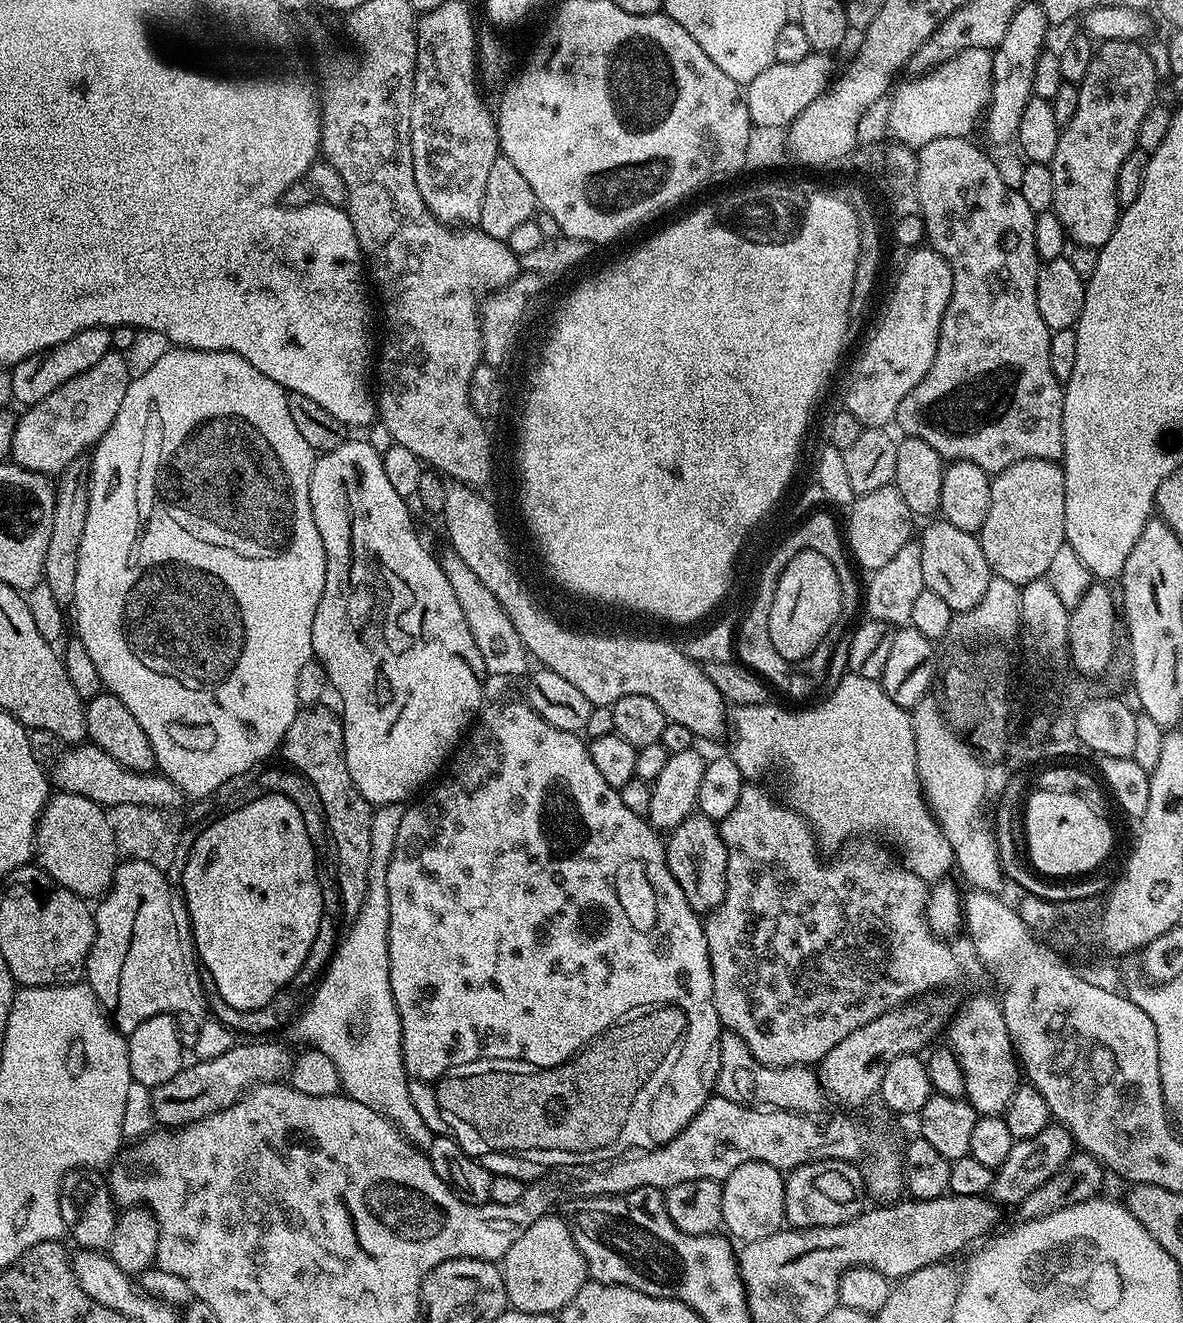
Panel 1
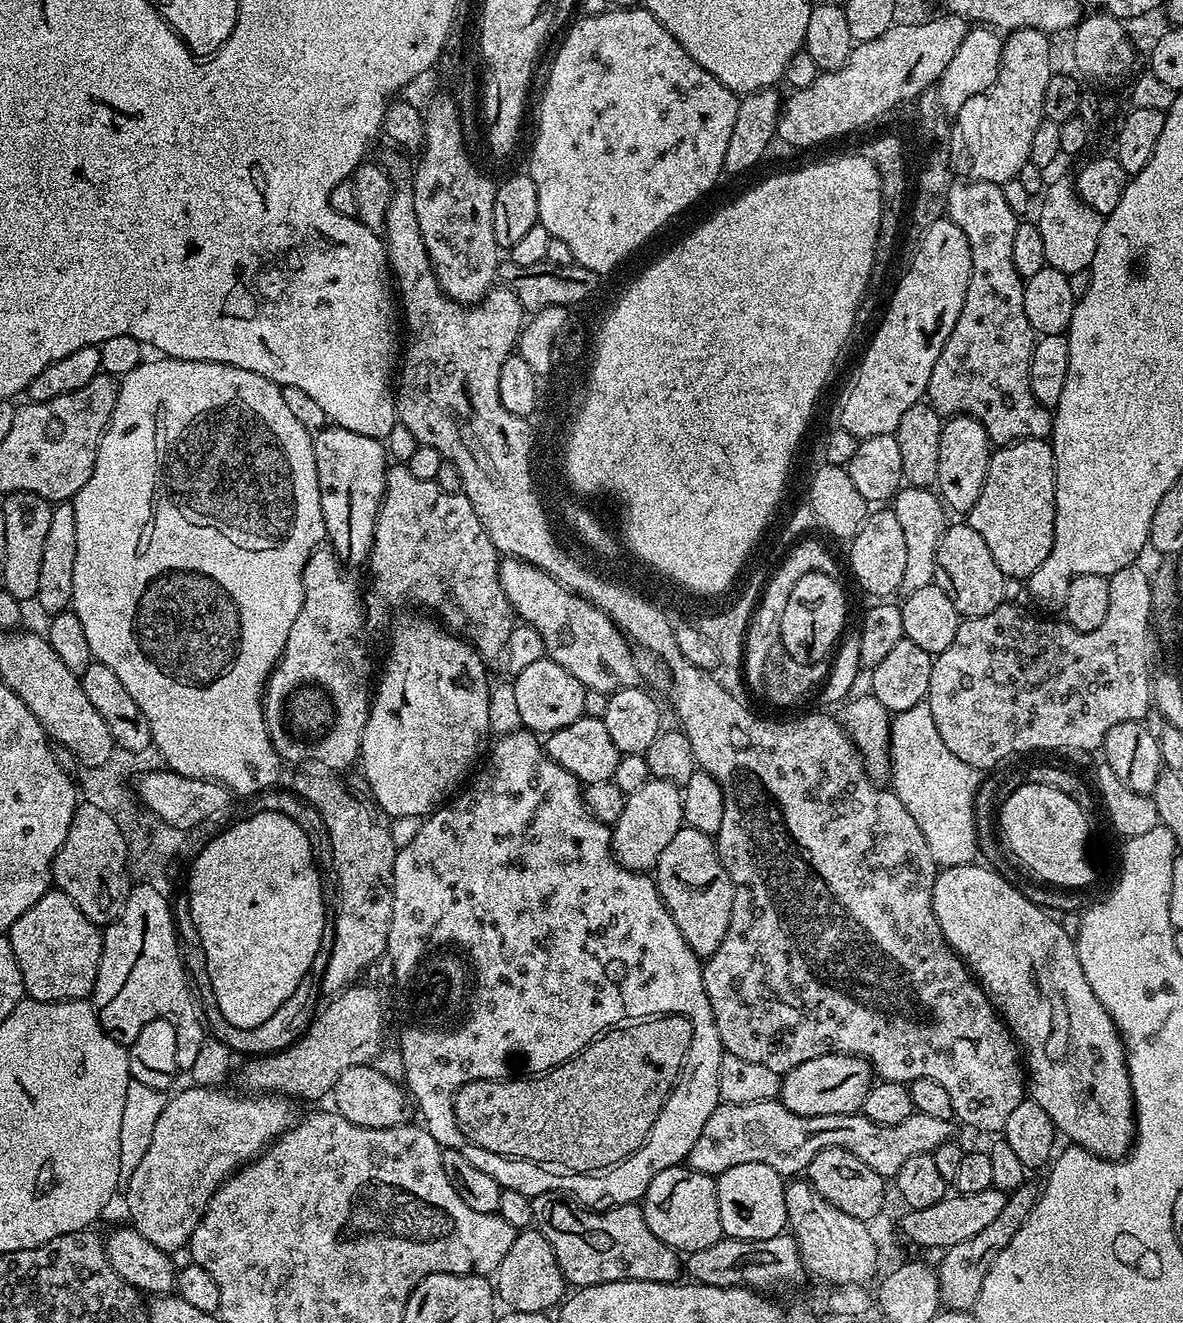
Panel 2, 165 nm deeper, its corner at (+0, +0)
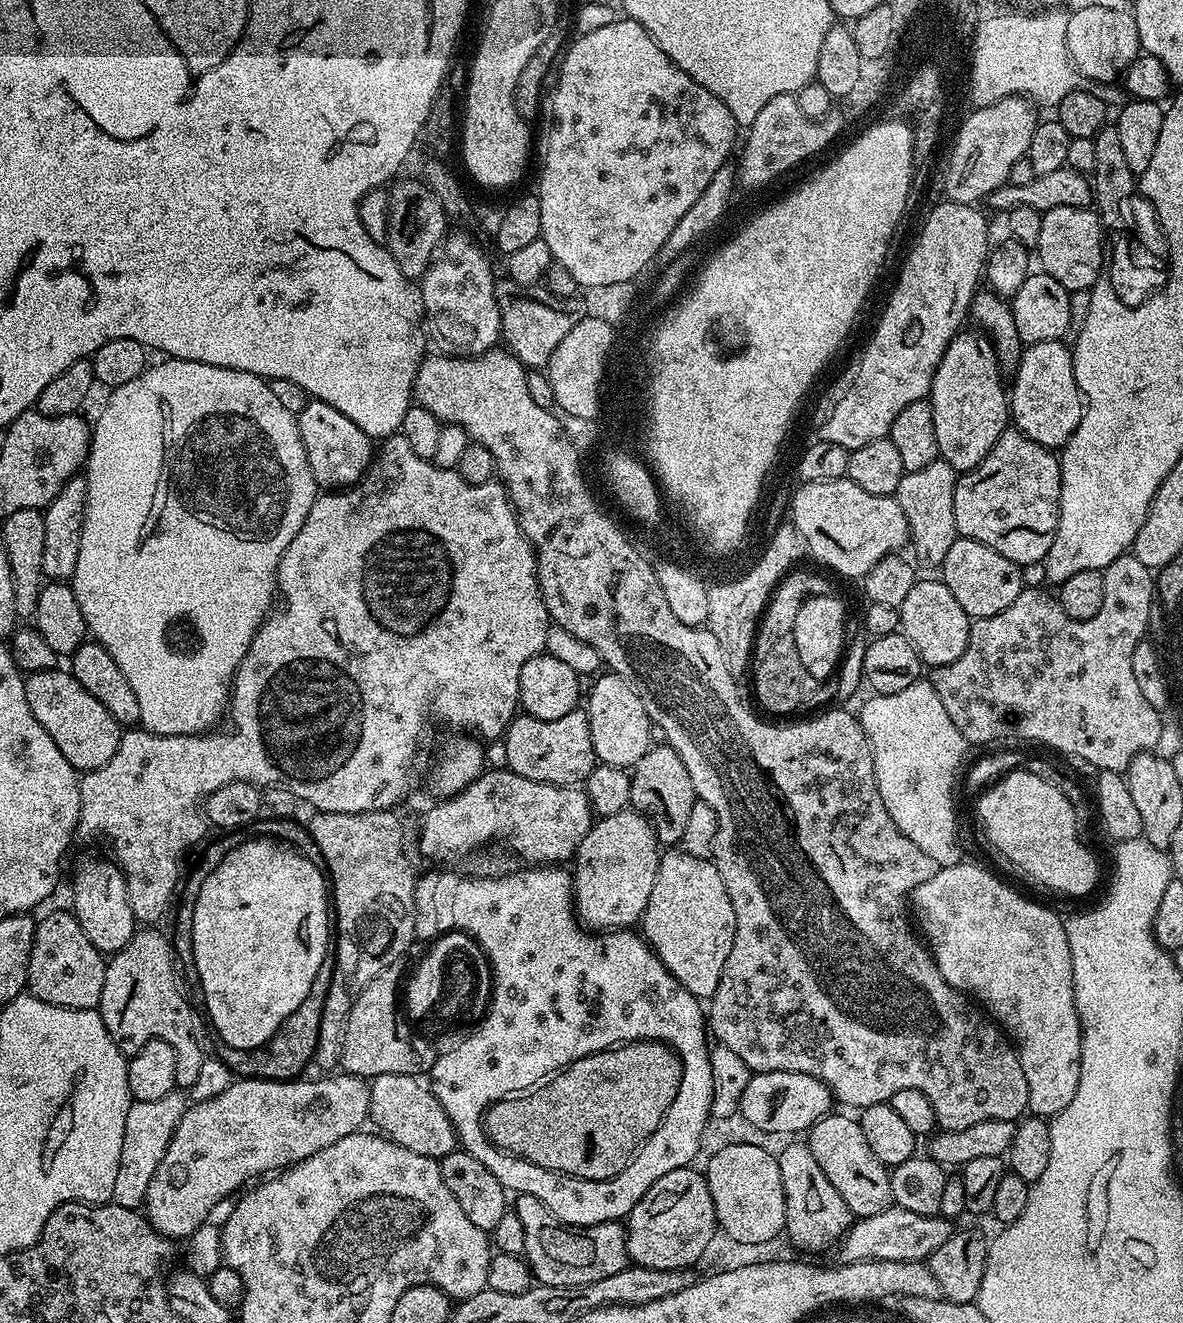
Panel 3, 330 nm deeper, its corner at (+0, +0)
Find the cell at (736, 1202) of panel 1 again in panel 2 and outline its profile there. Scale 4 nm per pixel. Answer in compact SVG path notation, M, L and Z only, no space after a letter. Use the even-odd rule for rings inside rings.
M745 1162L743 1166L730 1166L721 1176L715 1177L718 1190L718 1215L722 1218L724 1236L730 1240L765 1240L781 1235L788 1222L786 1210L785 1177L778 1174L770 1166L762 1166L762 1162Z

